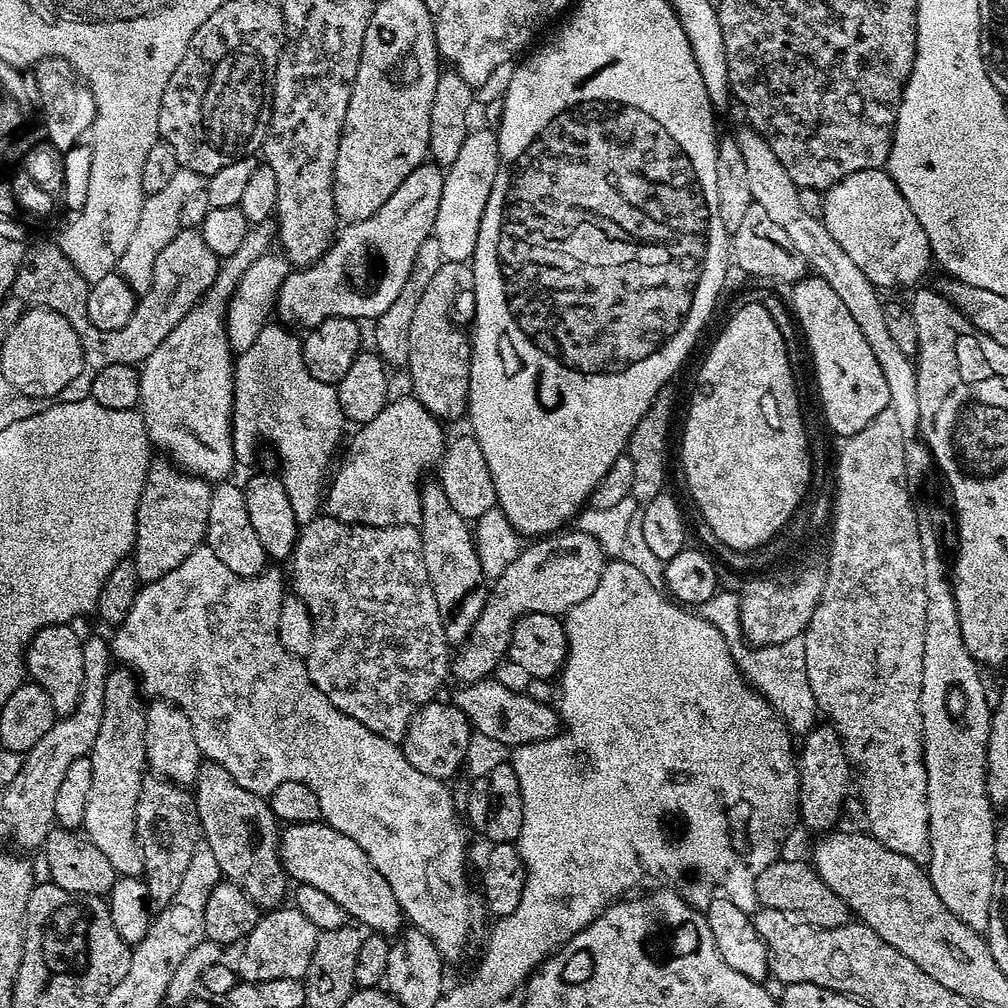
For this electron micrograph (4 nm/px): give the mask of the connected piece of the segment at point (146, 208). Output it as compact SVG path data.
M180 167L163 190L158 190L158 194L145 196L144 205L138 214L138 226L134 226L134 234L130 234L130 242L126 242L126 250L122 250L118 265L119 274L135 293L143 294L151 288L154 258L162 254L162 246L166 246L166 242L170 242L180 231L178 214L182 214L182 205L185 204L186 198L190 198L190 194L201 191L201 188L200 175L194 170Z

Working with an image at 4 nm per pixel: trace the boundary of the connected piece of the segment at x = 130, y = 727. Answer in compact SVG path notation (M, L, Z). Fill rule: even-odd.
M123 666L113 667L106 678L102 722L90 753L92 777L82 832L91 844L102 850L117 877L140 876L144 871L144 859L136 845L136 811L138 794L146 779L144 731L148 718L140 700L142 692L136 677Z

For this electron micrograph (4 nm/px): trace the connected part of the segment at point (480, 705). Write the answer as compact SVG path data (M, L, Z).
M496 678L479 680L473 684L457 687L457 692L450 696L451 703L466 714L468 723L475 731L486 734L486 738L494 738L494 742L507 745L515 750L522 744L542 742L555 736L562 721L557 709L551 703L543 704L521 694L511 692L504 684L499 684Z

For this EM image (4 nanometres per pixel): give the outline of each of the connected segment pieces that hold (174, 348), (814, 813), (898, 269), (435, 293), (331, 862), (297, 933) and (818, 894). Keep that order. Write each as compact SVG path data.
M265 222L249 227L246 238L242 238L242 246L234 250L234 254L223 257L216 280L204 293L203 299L197 301L190 311L166 334L164 341L139 365L140 402L138 411L148 431L148 442L153 449L161 448L163 455L177 469L189 476L197 476L209 482L224 482L229 479L232 467L238 464L232 449L232 369L234 353L228 342L226 327L226 305L236 292L242 274L252 263L269 251L268 243L274 240L274 228Z
M820 722L809 729L803 737L804 745L798 748L798 767L800 769L800 803L798 805L799 823L804 823L815 834L824 834L837 827L836 819L844 808L848 796L848 772L850 763L844 752L836 729L827 722Z
M871 168L851 172L823 193L822 219L826 230L833 236L846 255L866 274L877 289L904 288L907 284L919 285L928 263L934 257L922 222L914 218L914 210L902 198L898 186L887 171Z
M445 260L442 266L438 266L438 270L434 273L434 278L430 278L430 283L426 286L426 290L422 290L422 299L418 302L418 306L414 309L414 319L410 321L410 354L408 355L408 363L406 371L412 379L411 395L415 396L418 402L422 402L422 406L426 406L426 410L430 410L430 414L434 414L437 420L441 422L449 422L448 420L456 420L465 415L468 411L468 379L470 378L470 362L472 361L472 346L470 343L469 333L464 333L463 324L471 325L476 319L476 291L474 290L474 274L472 273L471 263L468 262L450 262Z
M323 822L289 824L279 833L279 854L284 871L293 881L324 891L338 902L345 917L352 919L353 916L357 920L353 921L369 933L392 938L401 931L402 913L394 898L394 890L390 890L390 882L372 868L362 846L346 838L346 834Z
M279 906L265 911L261 915L260 921L254 926L254 930L250 930L250 934L244 937L238 948L240 957L234 960L236 974L240 980L245 980L246 982L270 982L276 978L300 980L307 974L310 958L314 954L318 930L314 926L314 922L310 922L296 907L286 907Z
M775 860L762 874L756 876L756 903L760 908L773 908L785 912L797 921L813 924L815 928L837 928L849 923L850 913L846 902L822 882L811 863L800 860Z

